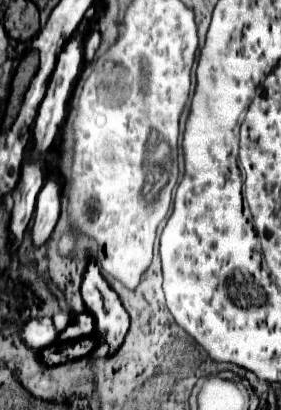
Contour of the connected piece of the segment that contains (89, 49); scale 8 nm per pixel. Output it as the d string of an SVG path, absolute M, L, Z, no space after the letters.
M93 30L93 32L87 36L87 40L85 40L85 60L87 60L87 62L93 62L99 44L101 44L101 32L99 32L99 30Z

